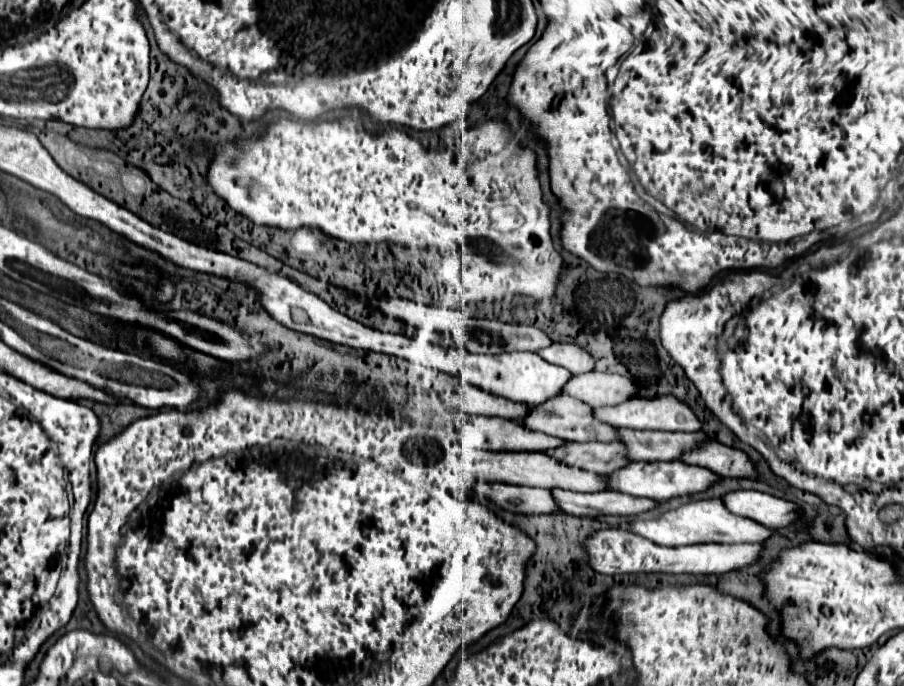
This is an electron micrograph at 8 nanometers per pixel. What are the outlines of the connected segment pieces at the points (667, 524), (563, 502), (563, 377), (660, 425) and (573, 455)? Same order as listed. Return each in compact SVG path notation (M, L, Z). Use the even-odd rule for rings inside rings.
M691 500L675 510L667 510L655 520L631 520L627 524L629 532L643 536L659 546L685 546L697 542L721 542L721 544L741 544L741 542L763 542L773 532L749 518L735 516L727 512L721 500Z
M561 488L551 490L557 506L565 514L573 516L601 516L601 514L615 514L615 516L635 516L645 510L655 508L655 500L649 498L635 498L621 492L593 492L593 494L579 494Z
M505 352L505 354L479 354L479 362L485 362L485 372L481 372L479 364L479 388L485 388L485 392L493 392L495 396L505 396L507 400L517 400L529 406L537 406L545 402L547 398L561 392L563 384L571 378L571 372L567 372L561 366L553 366L539 358L533 352ZM487 368L491 368L487 372Z
M661 396L661 398L653 398L653 400L645 400L645 398L629 398L621 404L615 406L601 406L593 410L593 416L597 416L597 420L607 422L615 428L635 428L635 430L667 430L667 432L697 432L701 430L701 422L697 420L697 416L693 414L693 410L685 404L681 404L677 398L673 396Z
M565 442L563 446L543 450L543 454L555 458L565 466L583 468L597 474L615 472L629 462L623 456L625 450L615 442Z

